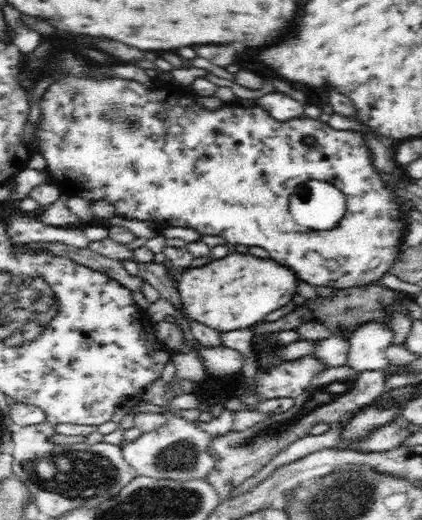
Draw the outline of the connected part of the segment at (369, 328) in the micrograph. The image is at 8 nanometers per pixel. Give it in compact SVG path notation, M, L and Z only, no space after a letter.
M368 321L358 325L354 331L351 332L349 338L350 350L348 352L348 367L356 371L367 370L394 370L399 371L400 366L393 366L386 358L386 350L394 345L396 336L394 335L394 328L386 321Z

